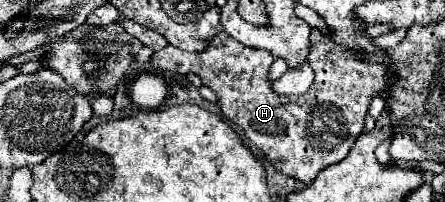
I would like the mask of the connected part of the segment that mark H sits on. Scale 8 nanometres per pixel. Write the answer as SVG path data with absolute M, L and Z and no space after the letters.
M311 30L309 44L309 66L315 72L315 82L303 96L277 96L267 80L273 62L271 54L243 46L223 32L211 40L211 46L203 54L165 46L153 54L151 64L169 72L197 74L219 96L219 108L227 120L245 132L277 172L311 184L323 168L341 162L359 134L363 134L371 100L387 90L387 66L361 60L355 52L325 38L317 30Z

